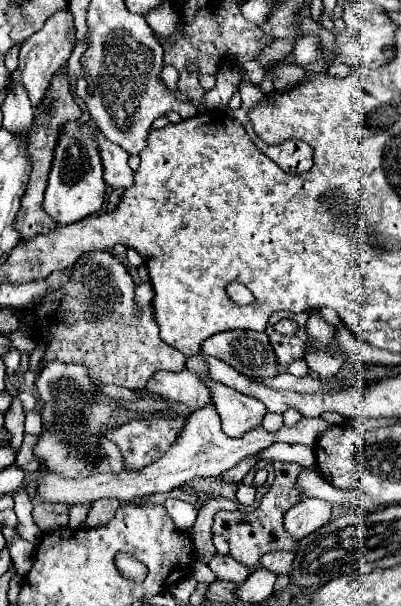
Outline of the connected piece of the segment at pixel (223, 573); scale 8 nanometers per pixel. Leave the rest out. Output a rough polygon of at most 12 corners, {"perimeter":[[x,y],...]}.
{"perimeter":[[214,554],[208,562],[218,580],[242,584],[248,566],[232,556]]}

